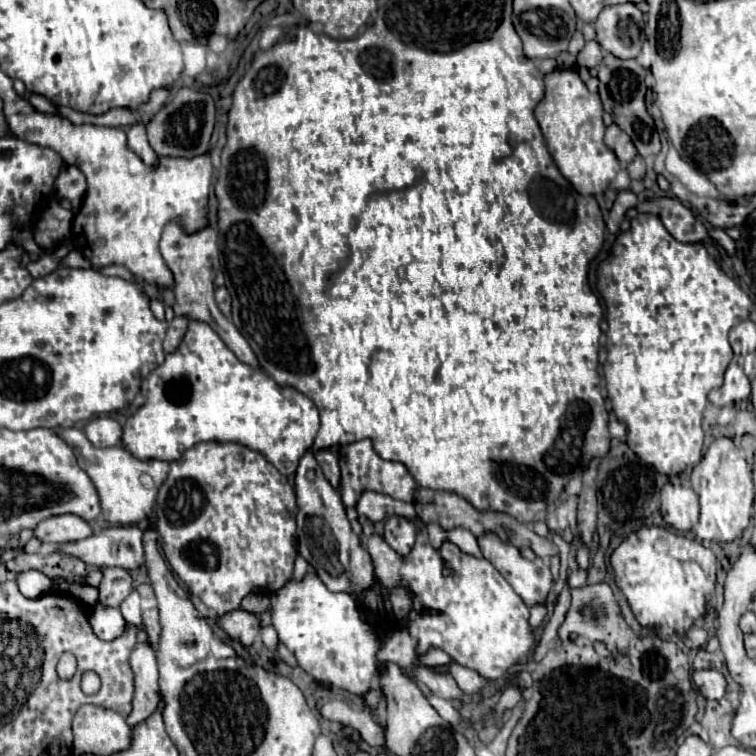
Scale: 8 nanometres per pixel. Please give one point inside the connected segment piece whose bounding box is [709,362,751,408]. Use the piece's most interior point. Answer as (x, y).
(736, 387)

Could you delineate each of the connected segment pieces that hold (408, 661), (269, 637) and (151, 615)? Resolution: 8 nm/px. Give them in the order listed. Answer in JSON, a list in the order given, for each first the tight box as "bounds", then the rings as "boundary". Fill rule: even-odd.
[{"bounds":[379,630,415,668],"boundary":[[[407,630],[395,632],[395,636],[379,650],[379,660],[395,662],[401,668],[409,668],[415,660],[415,640],[409,636]]]},{"bounds":[261,626,279,652],"boundary":[[[261,626],[261,638],[263,638],[263,644],[265,644],[269,650],[277,652],[275,646],[277,646],[279,640],[277,640],[277,632],[275,632],[273,626]]]},{"bounds":[143,608,161,646],"boundary":[[[153,608],[153,610],[145,610],[143,612],[143,624],[147,628],[147,634],[149,634],[149,640],[153,646],[157,646],[159,642],[159,632],[161,632],[161,626],[159,626],[159,612]]]}]

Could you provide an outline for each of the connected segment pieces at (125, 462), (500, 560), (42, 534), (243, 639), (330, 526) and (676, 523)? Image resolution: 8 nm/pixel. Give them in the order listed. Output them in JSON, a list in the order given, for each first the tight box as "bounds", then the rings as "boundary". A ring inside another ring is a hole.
[{"bounds":[53,426,169,524],"boundary":[[[59,426],[53,428],[57,432],[57,436],[61,436],[75,452],[75,458],[79,462],[79,466],[89,474],[89,478],[93,480],[97,492],[99,492],[99,500],[101,500],[101,510],[103,510],[103,518],[111,524],[137,524],[141,520],[147,518],[147,514],[151,512],[153,504],[155,504],[155,496],[159,486],[163,484],[163,480],[167,478],[169,472],[169,464],[161,462],[161,460],[137,460],[135,456],[131,456],[123,444],[111,446],[111,448],[95,448],[83,434],[83,430],[71,428],[71,426]],[[147,474],[153,480],[153,488],[145,488],[141,482],[141,476]]]},{"bounds":[477,532,553,608],"boundary":[[[487,532],[487,536],[479,536],[477,542],[479,542],[479,548],[483,552],[483,558],[489,560],[505,576],[505,580],[513,586],[513,590],[527,604],[527,608],[547,602],[547,594],[553,586],[553,576],[551,576],[549,566],[541,558],[535,558],[535,560],[523,558],[519,548],[515,548],[513,544],[503,544],[503,540],[499,540],[499,536],[495,536],[495,532]]]},{"bounds":[33,514,93,544],"boundary":[[[61,514],[61,516],[51,516],[43,522],[39,522],[33,530],[35,538],[39,542],[55,542],[55,544],[65,544],[65,542],[77,542],[93,534],[91,524],[85,522],[83,518],[75,514]]]},{"bounds":[217,610,259,646],"boundary":[[[245,610],[227,612],[227,616],[221,616],[217,626],[229,634],[229,638],[241,642],[243,646],[253,644],[257,632],[259,632],[259,620]]]},{"bounds":[295,452,391,612],"boundary":[[[307,452],[303,460],[299,460],[299,468],[295,472],[295,494],[297,494],[297,548],[301,556],[315,568],[323,584],[333,590],[349,590],[363,598],[367,608],[387,610],[391,612],[387,590],[375,580],[375,568],[371,564],[369,554],[361,548],[359,536],[353,534],[351,524],[345,516],[345,506],[335,488],[331,488],[329,480],[323,476],[319,464],[313,458],[313,452]],[[307,470],[315,472],[315,478],[307,478]]]},{"bounds":[661,484,699,532],"boundary":[[[665,484],[661,490],[663,522],[679,532],[687,532],[699,520],[699,498],[689,486]]]}]

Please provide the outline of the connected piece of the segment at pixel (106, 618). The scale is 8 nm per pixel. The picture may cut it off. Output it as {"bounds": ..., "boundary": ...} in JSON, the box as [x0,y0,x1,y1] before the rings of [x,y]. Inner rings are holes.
{"bounds":[91,604,127,640],"boundary":[[[97,604],[91,612],[91,628],[101,640],[115,640],[125,632],[127,622],[119,610]]]}

